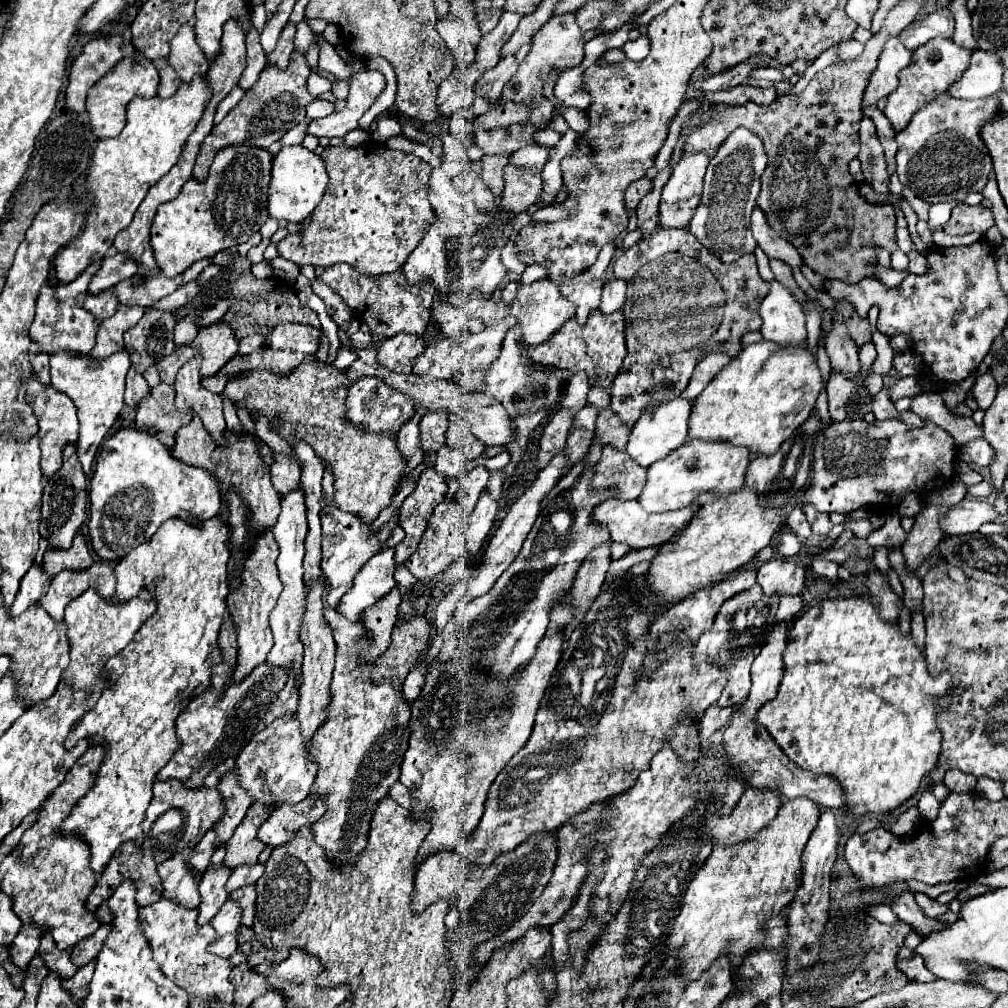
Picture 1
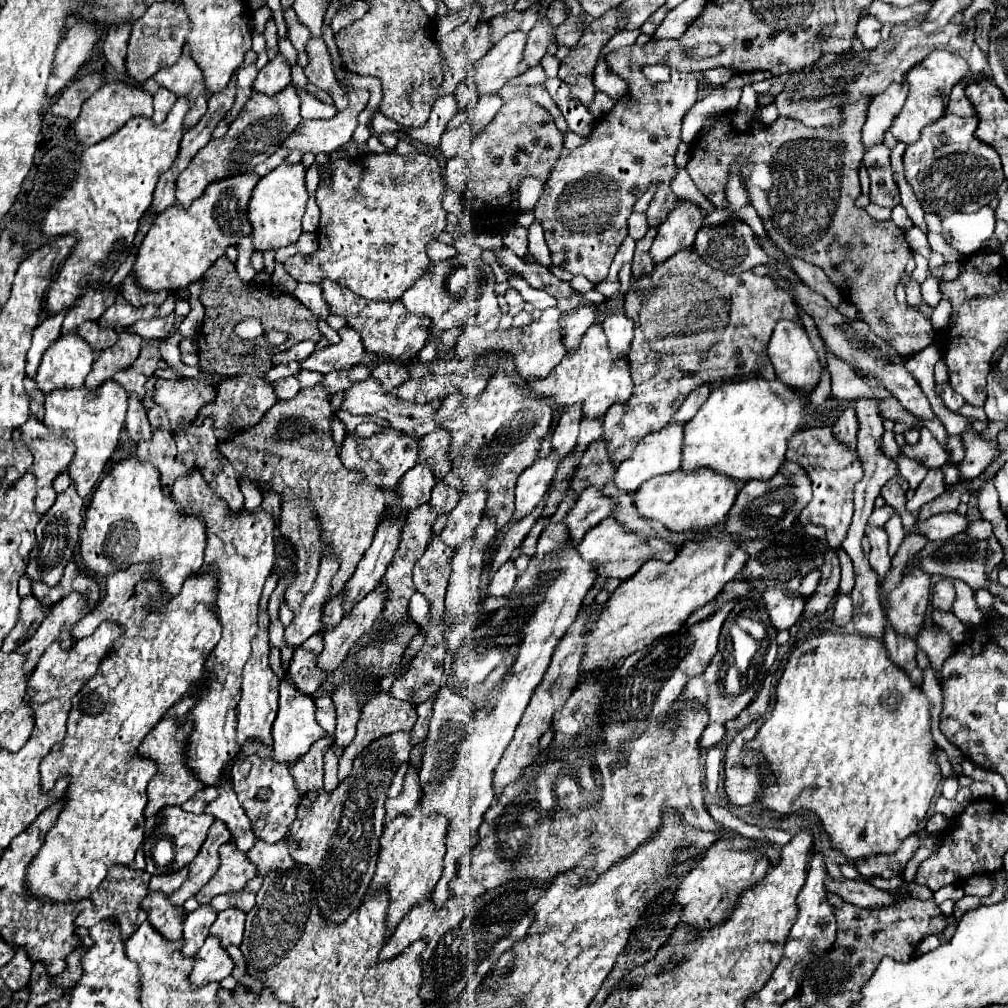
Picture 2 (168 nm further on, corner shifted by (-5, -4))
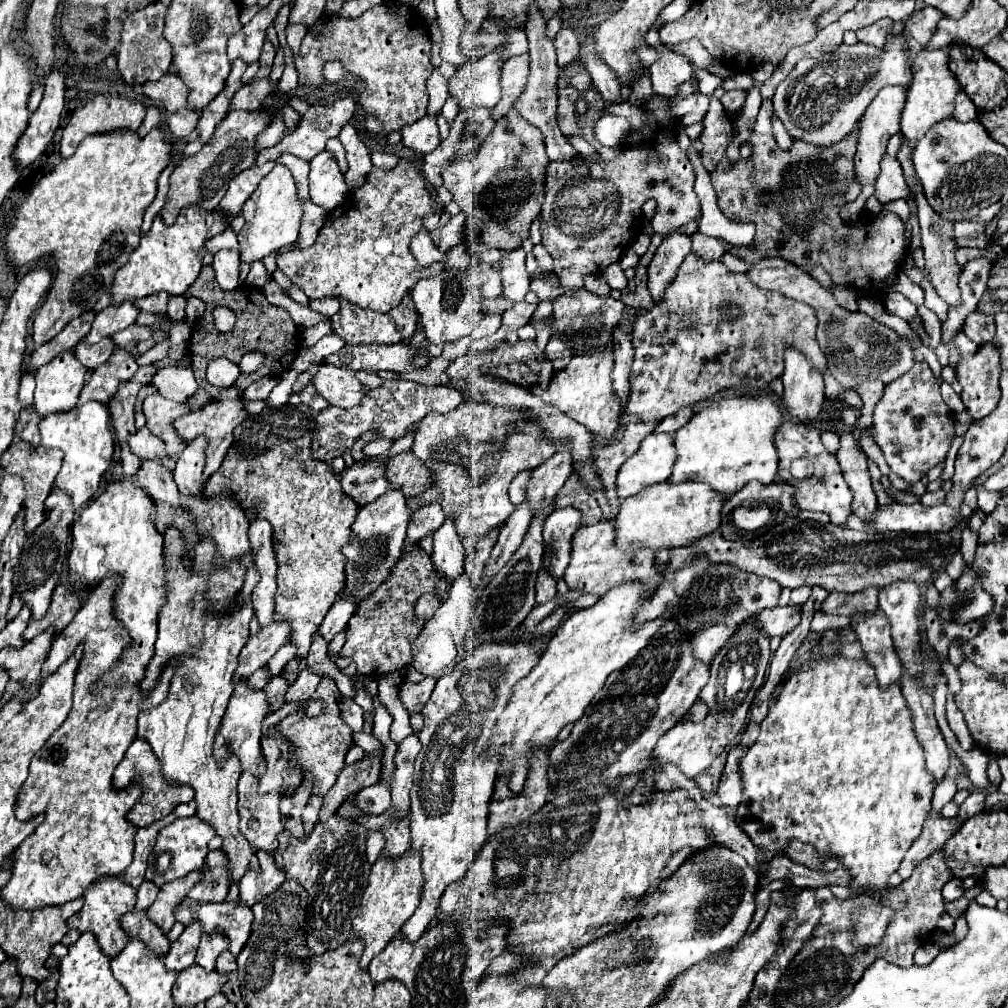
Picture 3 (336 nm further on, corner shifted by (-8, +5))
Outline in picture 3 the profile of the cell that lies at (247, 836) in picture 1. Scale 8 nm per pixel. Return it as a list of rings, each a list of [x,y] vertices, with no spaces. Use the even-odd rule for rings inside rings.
[[[210,850],[206,864],[208,872],[202,880],[188,892],[188,898],[198,902],[222,902],[228,896],[230,888],[230,870],[226,866],[226,854],[222,850]]]

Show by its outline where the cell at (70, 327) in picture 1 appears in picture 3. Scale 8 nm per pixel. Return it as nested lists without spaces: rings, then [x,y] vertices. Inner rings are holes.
[[[64,350],[38,368],[34,408],[44,418],[50,412],[72,410],[86,382],[88,368],[80,364],[74,350]]]

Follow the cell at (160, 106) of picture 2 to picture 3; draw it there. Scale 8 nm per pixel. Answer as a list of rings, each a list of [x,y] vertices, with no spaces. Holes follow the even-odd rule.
[[[150,106],[148,114],[142,122],[142,126],[138,128],[138,134],[148,134],[148,130],[152,130],[154,126],[158,126],[162,122],[162,110],[158,106]]]

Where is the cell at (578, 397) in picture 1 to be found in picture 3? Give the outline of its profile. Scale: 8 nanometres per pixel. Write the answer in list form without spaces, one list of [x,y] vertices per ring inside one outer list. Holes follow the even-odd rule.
[[[562,440],[558,450],[538,468],[534,468],[532,478],[526,488],[526,498],[534,502],[534,510],[542,506],[542,502],[552,502],[566,478],[572,474],[572,456],[570,456],[570,440]]]

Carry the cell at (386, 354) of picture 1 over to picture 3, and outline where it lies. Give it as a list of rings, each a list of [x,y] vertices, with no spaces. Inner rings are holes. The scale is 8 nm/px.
[[[358,370],[356,374],[358,374],[358,380],[360,380],[368,390],[374,390],[374,388],[378,388],[378,386],[384,384],[384,378],[380,378],[380,376],[378,376],[376,372],[372,372],[372,370]]]

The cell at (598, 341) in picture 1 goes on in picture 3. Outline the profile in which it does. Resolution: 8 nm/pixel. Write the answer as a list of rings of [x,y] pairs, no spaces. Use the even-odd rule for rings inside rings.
[[[606,346],[604,350],[578,352],[572,356],[566,368],[554,372],[542,398],[544,402],[564,410],[564,414],[586,426],[590,432],[600,434],[604,438],[612,438],[620,426],[620,410],[622,410],[622,402],[612,390],[610,378],[612,370],[614,370],[614,354],[610,346]]]

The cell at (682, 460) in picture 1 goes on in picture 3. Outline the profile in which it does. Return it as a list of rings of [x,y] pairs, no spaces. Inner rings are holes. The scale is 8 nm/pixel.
[[[658,482],[646,486],[642,492],[626,498],[620,504],[620,512],[616,516],[616,542],[620,546],[642,544],[652,550],[662,548],[678,548],[714,532],[720,526],[720,510],[726,498],[706,486],[704,482]]]

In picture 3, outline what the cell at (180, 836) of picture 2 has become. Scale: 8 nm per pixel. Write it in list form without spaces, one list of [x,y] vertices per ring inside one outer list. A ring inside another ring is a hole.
[[[190,816],[190,818],[178,818],[178,820],[174,820],[174,822],[168,824],[166,828],[162,828],[160,834],[158,834],[156,846],[154,846],[152,856],[150,856],[150,860],[148,860],[146,878],[152,880],[154,884],[162,886],[164,882],[182,878],[182,876],[186,876],[188,872],[202,868],[202,866],[204,866],[204,860],[206,860],[206,854],[208,854],[208,842],[212,840],[214,834],[216,834],[216,830],[214,830],[206,820],[202,820],[202,818],[198,818],[198,816]],[[162,852],[170,852],[170,854],[172,854],[172,864],[170,864],[168,870],[158,872],[158,870],[154,868],[154,866],[156,866],[156,864],[154,864],[154,862],[156,862],[154,858],[160,856]]]

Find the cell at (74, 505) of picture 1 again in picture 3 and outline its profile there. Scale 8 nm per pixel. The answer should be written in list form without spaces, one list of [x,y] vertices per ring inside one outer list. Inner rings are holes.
[[[58,486],[52,488],[50,496],[46,498],[46,520],[28,534],[26,550],[22,550],[22,558],[14,568],[14,592],[22,596],[24,604],[32,608],[32,618],[38,620],[46,614],[52,598],[52,590],[62,578],[66,560],[68,560],[68,540],[70,540],[70,526],[74,522],[74,508],[70,504],[70,494],[60,490]]]

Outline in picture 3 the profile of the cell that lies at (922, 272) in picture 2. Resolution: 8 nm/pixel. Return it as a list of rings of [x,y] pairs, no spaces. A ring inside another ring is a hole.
[[[924,278],[924,280],[920,282],[920,288],[924,290],[924,296],[926,296],[924,304],[926,304],[932,312],[936,312],[936,316],[944,322],[944,320],[946,320],[946,314],[948,314],[948,304],[936,294],[936,290],[934,290],[934,286],[932,286],[932,282],[930,282],[930,278]]]

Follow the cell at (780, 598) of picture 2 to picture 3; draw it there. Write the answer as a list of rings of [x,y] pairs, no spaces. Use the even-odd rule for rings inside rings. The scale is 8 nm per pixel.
[[[794,606],[768,608],[768,610],[762,610],[756,620],[758,620],[758,626],[762,630],[766,630],[766,634],[770,638],[772,636],[784,636],[790,630],[794,630],[794,626],[798,626],[800,608],[794,608]]]

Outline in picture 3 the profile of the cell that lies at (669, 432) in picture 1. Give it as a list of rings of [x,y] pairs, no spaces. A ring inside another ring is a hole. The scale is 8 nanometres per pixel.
[[[654,432],[646,436],[638,448],[618,470],[616,492],[620,498],[638,494],[644,486],[670,478],[676,462],[674,434]]]

